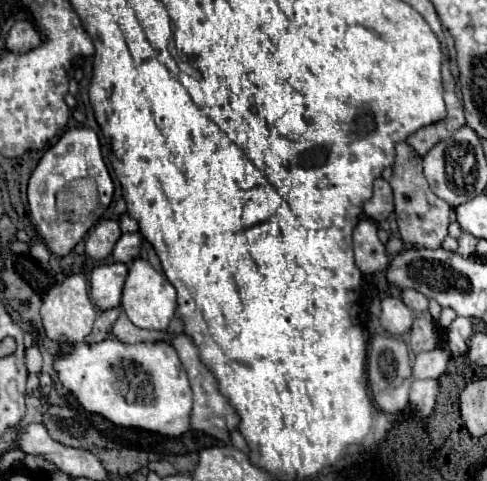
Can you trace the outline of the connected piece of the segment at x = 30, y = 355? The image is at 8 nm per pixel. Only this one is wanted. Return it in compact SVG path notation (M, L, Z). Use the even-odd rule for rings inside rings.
M37 345L26 350L25 362L29 373L40 373L43 359L41 359L41 352Z

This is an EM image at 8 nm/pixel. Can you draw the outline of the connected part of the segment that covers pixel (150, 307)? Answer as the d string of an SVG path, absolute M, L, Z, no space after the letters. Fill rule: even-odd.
M136 259L136 261L130 263L130 271L128 271L128 277L126 277L126 283L124 283L122 309L136 327L164 331L164 329L168 329L168 323L176 313L176 289L148 261Z

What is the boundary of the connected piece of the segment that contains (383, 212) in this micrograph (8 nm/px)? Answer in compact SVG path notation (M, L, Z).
M378 177L374 181L374 195L364 203L364 213L374 221L384 221L394 211L392 187L386 179Z

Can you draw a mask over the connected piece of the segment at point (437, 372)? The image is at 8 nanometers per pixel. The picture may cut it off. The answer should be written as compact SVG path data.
M444 347L422 351L414 359L414 379L438 379L448 365L450 353Z

